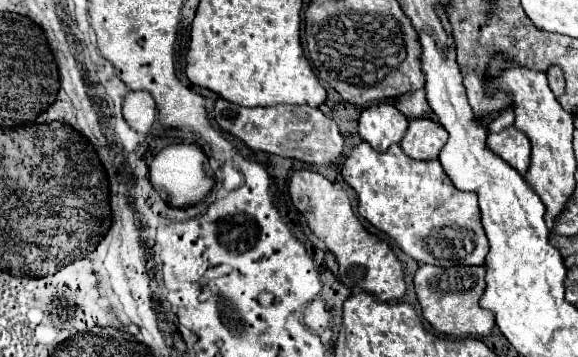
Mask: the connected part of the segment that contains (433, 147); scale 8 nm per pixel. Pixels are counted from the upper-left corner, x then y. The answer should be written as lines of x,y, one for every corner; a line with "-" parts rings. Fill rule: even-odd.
414,119
400,141
406,155
412,159
434,159
444,147
448,133
444,127
432,119

